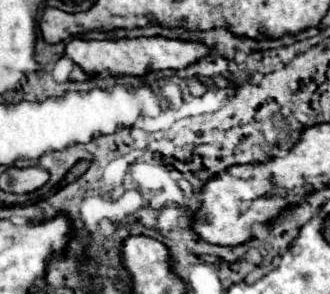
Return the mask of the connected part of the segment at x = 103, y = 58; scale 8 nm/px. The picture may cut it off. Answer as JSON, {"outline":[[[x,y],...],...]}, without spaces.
{"outline":[[[136,36],[136,38],[112,38],[112,40],[72,40],[66,46],[66,56],[70,56],[78,66],[86,72],[100,74],[104,70],[114,70],[116,74],[132,74],[142,76],[144,70],[180,70],[190,66],[192,62],[204,58],[208,54],[208,46],[204,42],[194,40],[178,40],[164,36]]]}

